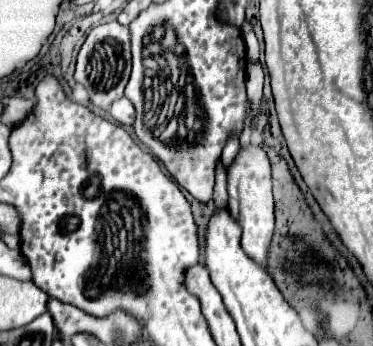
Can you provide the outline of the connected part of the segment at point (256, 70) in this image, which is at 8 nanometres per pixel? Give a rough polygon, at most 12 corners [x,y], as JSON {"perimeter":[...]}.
{"perimeter":[[248,61],[246,87],[252,101],[252,121],[260,109],[262,65]]}

